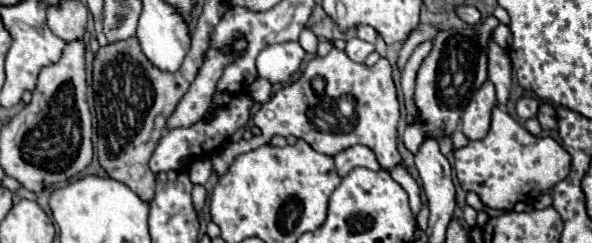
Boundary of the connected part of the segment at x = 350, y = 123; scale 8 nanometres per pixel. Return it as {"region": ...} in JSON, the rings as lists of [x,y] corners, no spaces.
{"region":[[[332,48],[328,56],[320,58],[316,56],[304,70],[304,74],[300,76],[298,82],[278,90],[266,104],[260,106],[260,110],[256,112],[254,116],[254,122],[262,128],[262,134],[260,136],[254,136],[250,140],[240,140],[239,142],[230,142],[228,146],[224,146],[220,152],[216,152],[210,162],[212,162],[212,168],[218,176],[222,176],[220,172],[228,170],[228,166],[232,164],[232,160],[238,156],[238,154],[244,154],[248,150],[254,150],[262,144],[268,144],[270,138],[274,134],[280,134],[280,136],[296,136],[296,138],[302,138],[306,140],[316,152],[322,152],[322,154],[330,154],[330,156],[336,156],[338,152],[354,146],[354,144],[364,144],[368,148],[374,150],[380,166],[384,170],[392,170],[396,166],[402,164],[402,156],[396,148],[396,140],[398,140],[398,132],[396,132],[396,126],[398,126],[398,118],[400,118],[400,104],[398,104],[398,98],[396,98],[396,86],[394,86],[394,80],[392,80],[392,66],[386,58],[380,58],[372,68],[364,66],[364,64],[356,64],[352,62],[346,52],[338,50],[338,48]]]}

